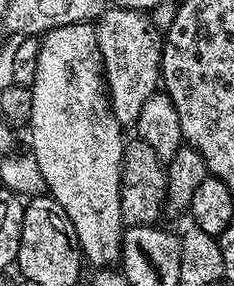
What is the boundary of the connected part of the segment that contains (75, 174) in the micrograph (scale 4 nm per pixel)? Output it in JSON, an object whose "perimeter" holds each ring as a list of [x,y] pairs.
{"perimeter":[[[76,22],[75,24],[63,24],[54,30],[46,30],[39,38],[39,64],[35,72],[35,80],[32,84],[31,96],[31,120],[27,127],[31,153],[39,164],[39,172],[43,176],[48,193],[67,212],[71,224],[77,233],[77,242],[81,246],[81,252],[86,263],[93,266],[105,266],[108,262],[116,263],[121,257],[121,235],[123,223],[121,220],[121,164],[125,160],[126,139],[121,139],[123,127],[117,123],[113,115],[113,109],[109,103],[109,92],[105,85],[105,76],[101,65],[101,53],[99,52],[99,40],[97,39],[97,27],[93,22]]]}

